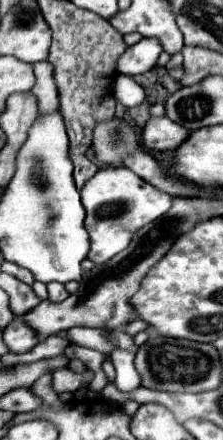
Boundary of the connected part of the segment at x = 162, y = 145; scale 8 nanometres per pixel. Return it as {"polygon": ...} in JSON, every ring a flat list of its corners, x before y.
{"polygon":[[151,117,143,129,143,147,155,149,155,151,173,151,173,147,179,147,183,139,187,139,189,131,185,127,179,127,167,117]]}

